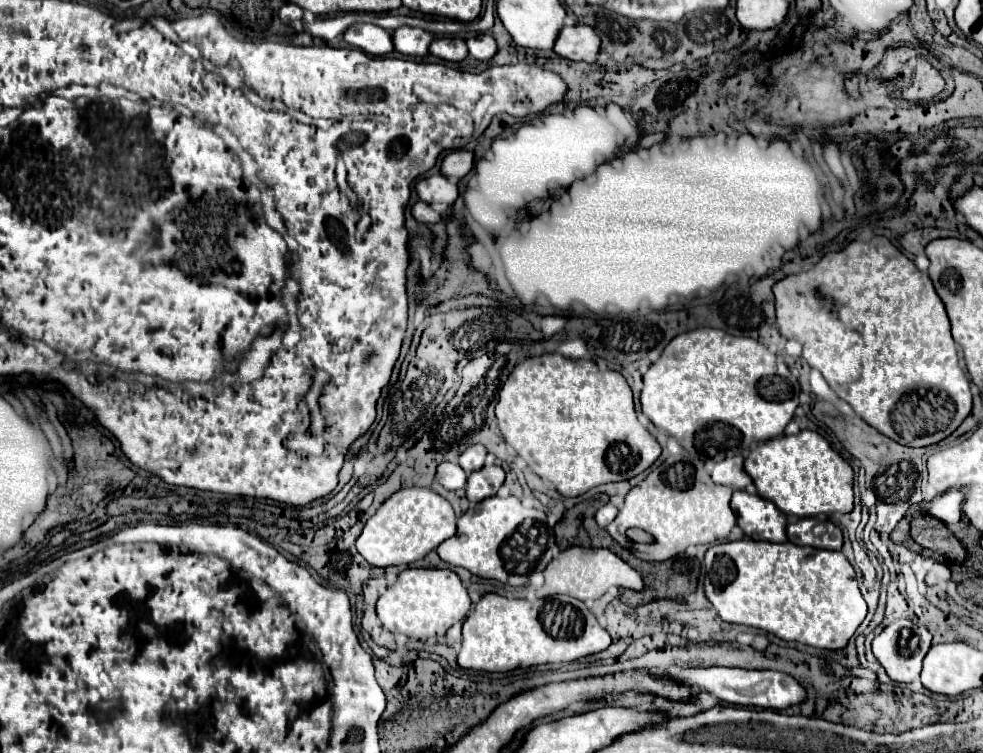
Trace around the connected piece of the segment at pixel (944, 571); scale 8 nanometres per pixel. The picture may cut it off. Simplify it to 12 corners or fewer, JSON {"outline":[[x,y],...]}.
{"outline":[[935,563],[925,583],[945,585],[951,571],[943,563]]}

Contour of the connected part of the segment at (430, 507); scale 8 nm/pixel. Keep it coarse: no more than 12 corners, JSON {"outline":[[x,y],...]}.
{"outline":[[431,489],[393,493],[357,539],[375,567],[409,565],[455,535]]}

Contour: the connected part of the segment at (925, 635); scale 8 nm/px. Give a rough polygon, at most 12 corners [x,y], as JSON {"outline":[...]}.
{"outline":[[909,619],[875,635],[873,655],[897,683],[919,679],[931,633]]}

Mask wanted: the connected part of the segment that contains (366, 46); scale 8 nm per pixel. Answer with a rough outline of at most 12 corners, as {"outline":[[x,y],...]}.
{"outline":[[357,23],[343,39],[369,55],[395,51],[389,31]]}

